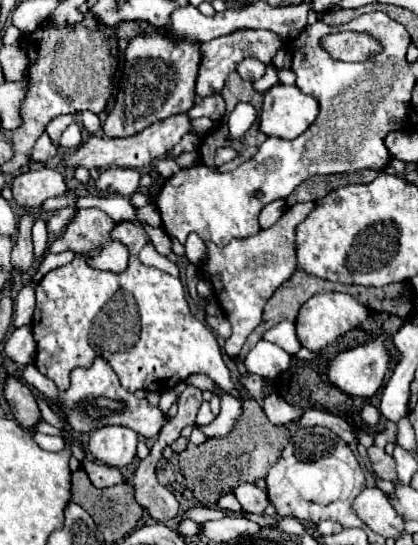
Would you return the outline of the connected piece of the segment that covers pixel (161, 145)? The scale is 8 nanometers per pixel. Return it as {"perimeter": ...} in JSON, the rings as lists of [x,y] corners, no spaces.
{"perimeter":[[[184,112],[184,114],[174,114],[166,120],[160,120],[160,122],[154,122],[150,124],[148,128],[144,128],[142,132],[130,136],[130,138],[98,138],[98,136],[92,136],[86,144],[80,144],[78,148],[74,148],[70,152],[68,158],[64,158],[64,166],[70,166],[70,168],[78,168],[78,166],[84,166],[84,168],[104,168],[104,166],[124,166],[124,168],[142,168],[142,166],[150,166],[156,158],[164,158],[170,148],[174,148],[180,138],[190,132],[190,116]]]}

